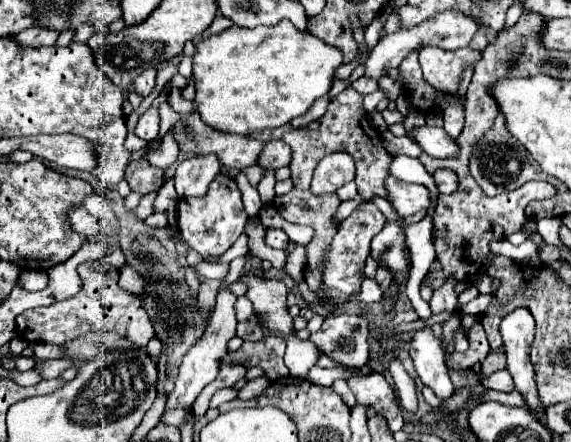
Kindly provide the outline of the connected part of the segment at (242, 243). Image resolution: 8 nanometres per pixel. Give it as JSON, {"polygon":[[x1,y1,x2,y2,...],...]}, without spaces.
{"polygon":[[243,232,236,242,220,257,210,257,202,259,202,262,216,264,220,262,230,263,233,259,247,255,248,253,248,236]]}

